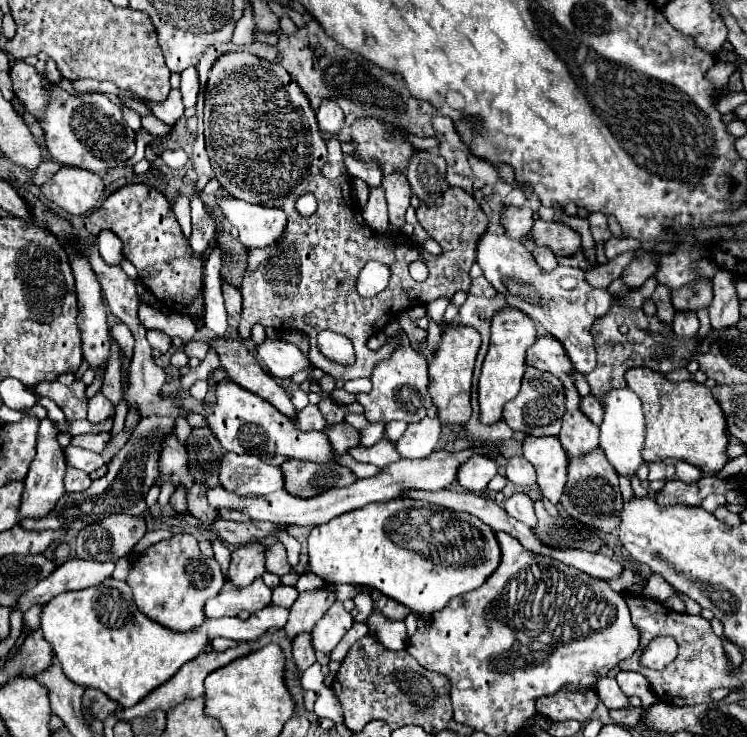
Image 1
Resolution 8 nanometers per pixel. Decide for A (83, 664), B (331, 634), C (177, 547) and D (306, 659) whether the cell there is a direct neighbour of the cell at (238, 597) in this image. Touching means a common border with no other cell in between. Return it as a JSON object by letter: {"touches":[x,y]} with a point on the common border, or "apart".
{"A":{"touches":[221,617]},"B":"apart","C":{"touches":[211,597]},"D":"apart"}

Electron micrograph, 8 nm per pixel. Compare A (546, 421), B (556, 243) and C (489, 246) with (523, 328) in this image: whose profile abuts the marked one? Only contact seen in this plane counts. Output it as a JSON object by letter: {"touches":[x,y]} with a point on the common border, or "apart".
{"A":{"touches":[515,395]},"B":"apart","C":{"touches":[525,314]}}

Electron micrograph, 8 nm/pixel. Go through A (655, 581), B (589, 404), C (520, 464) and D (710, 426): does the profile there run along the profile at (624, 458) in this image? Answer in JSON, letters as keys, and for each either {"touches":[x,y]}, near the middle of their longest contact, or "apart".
{"A":"apart","B":{"touches":[603,411]},"C":"apart","D":{"touches":[643,418]}}

